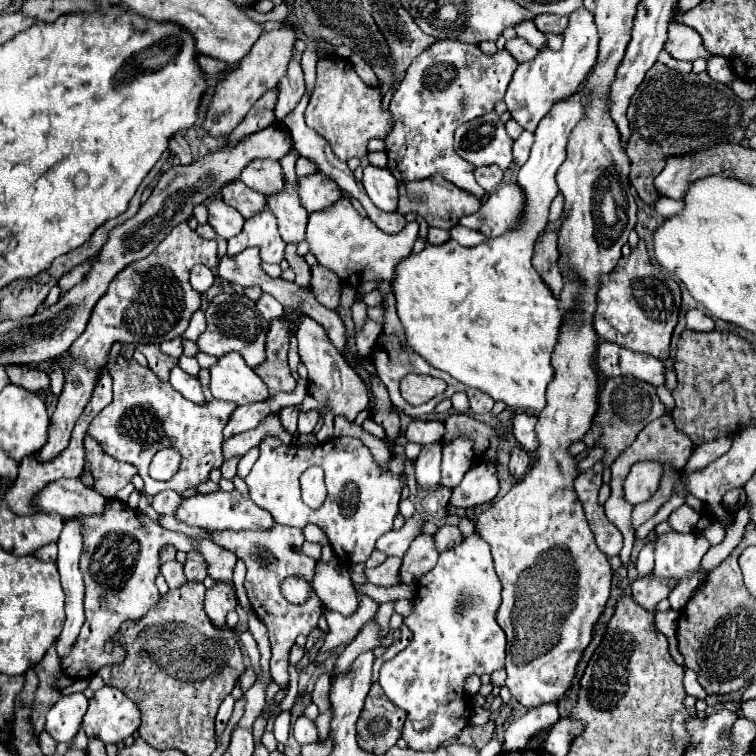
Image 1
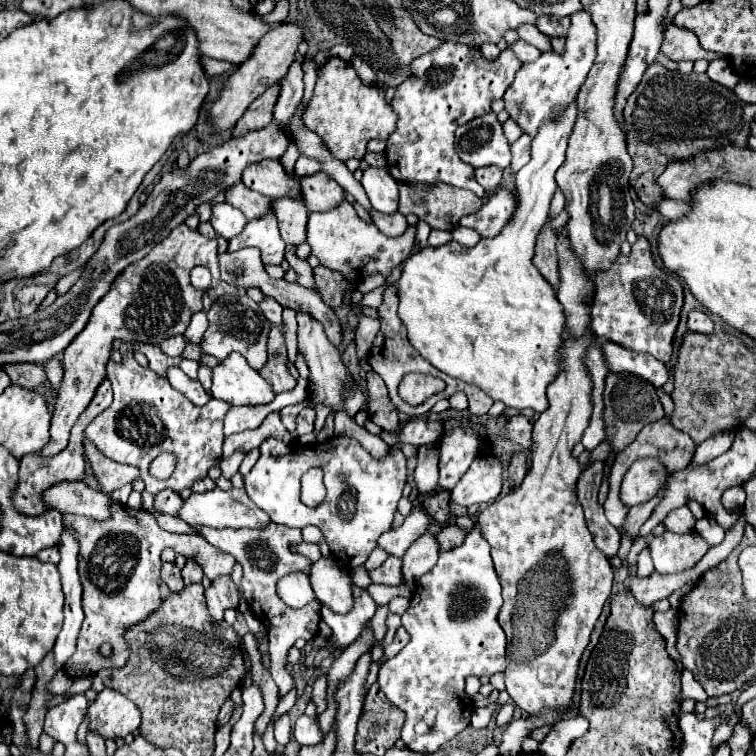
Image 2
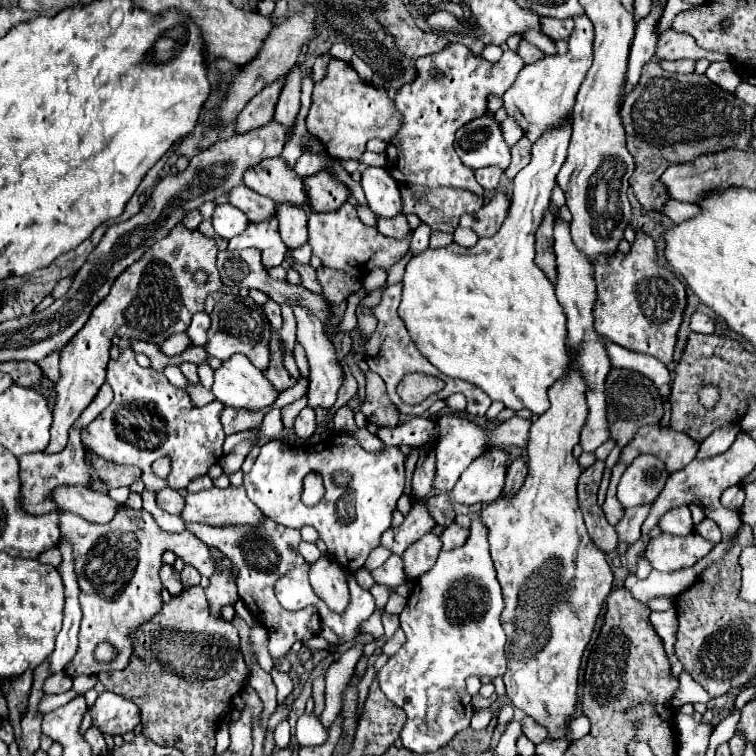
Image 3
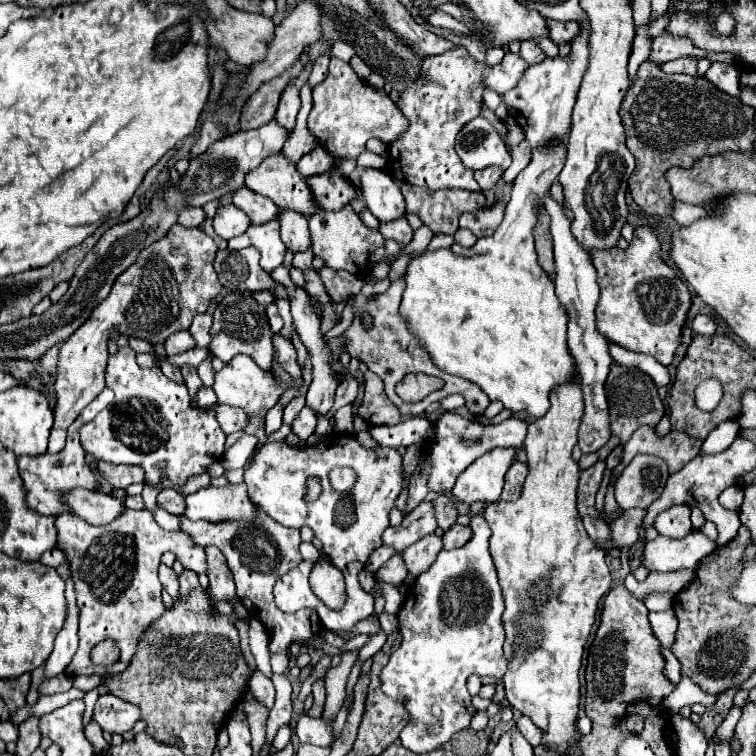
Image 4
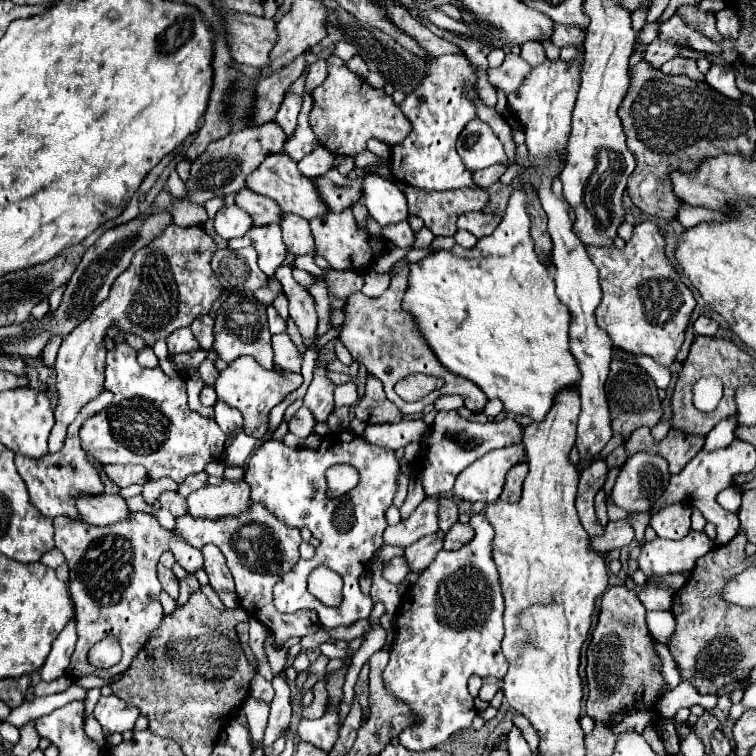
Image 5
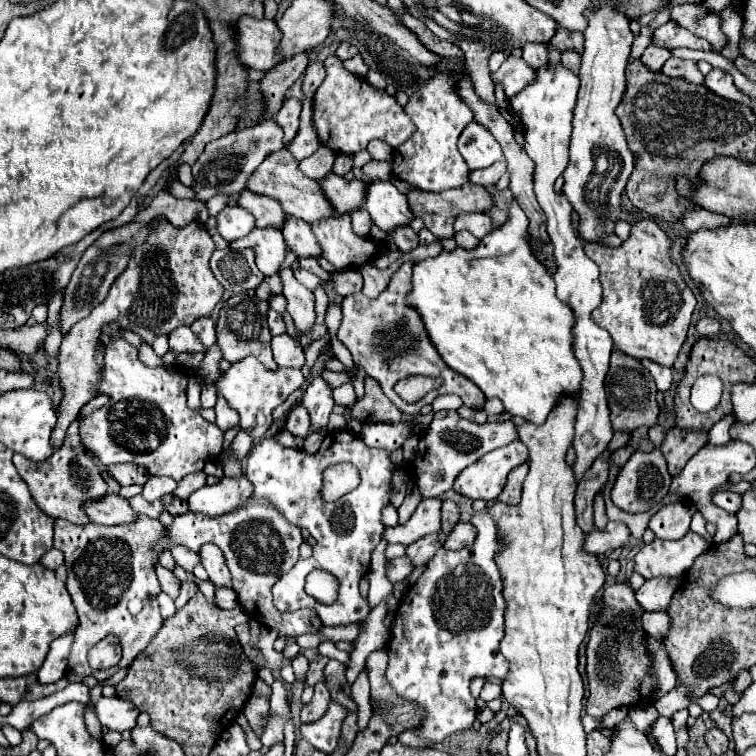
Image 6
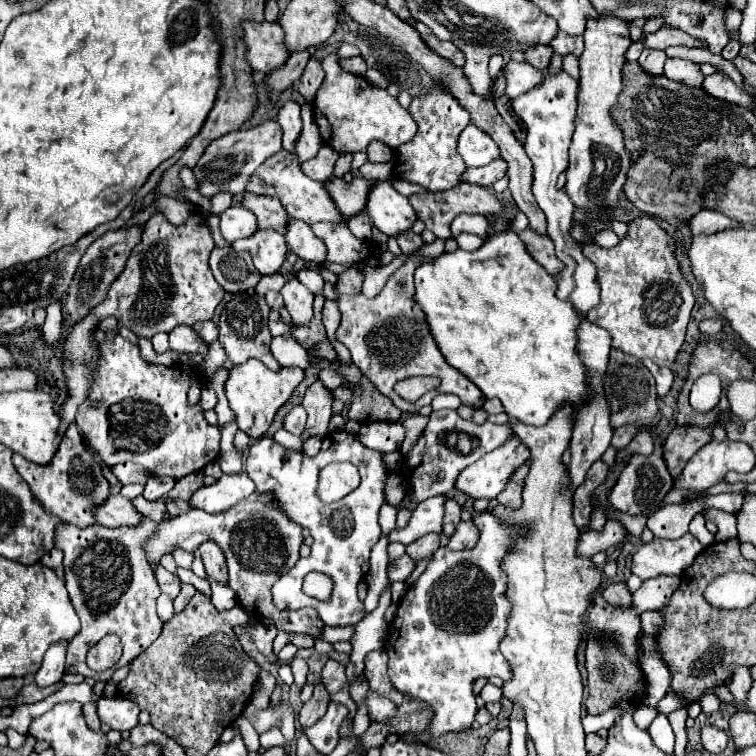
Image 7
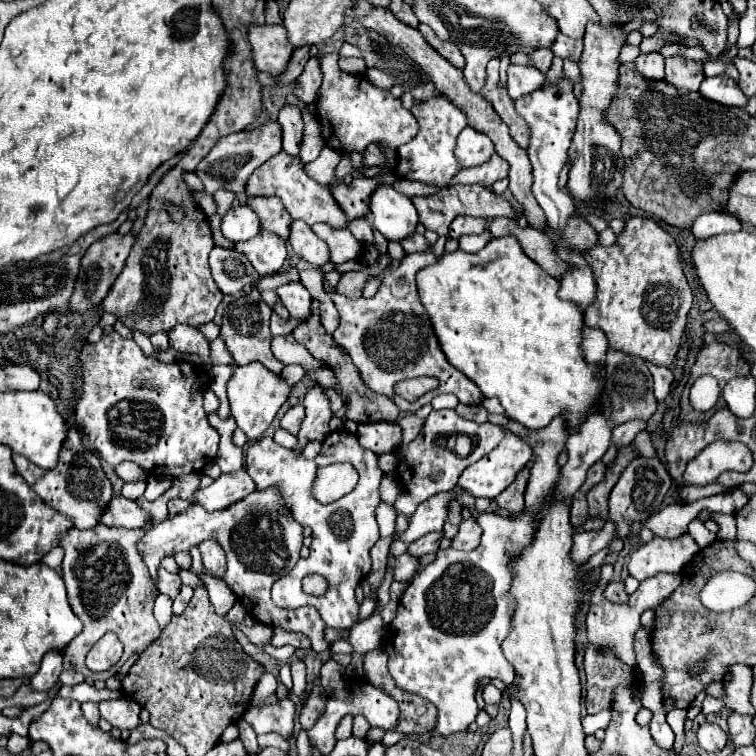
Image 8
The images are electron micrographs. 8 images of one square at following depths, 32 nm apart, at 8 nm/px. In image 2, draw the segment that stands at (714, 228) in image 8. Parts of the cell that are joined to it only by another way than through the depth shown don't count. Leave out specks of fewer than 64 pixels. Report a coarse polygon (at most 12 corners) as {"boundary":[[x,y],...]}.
{"boundary":[[664,200],[656,206],[664,218],[674,220],[688,212],[686,202]]}

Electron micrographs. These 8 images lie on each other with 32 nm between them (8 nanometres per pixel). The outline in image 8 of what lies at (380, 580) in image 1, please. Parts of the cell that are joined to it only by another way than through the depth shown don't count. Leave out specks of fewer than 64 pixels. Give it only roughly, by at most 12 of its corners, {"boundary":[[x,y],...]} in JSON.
{"boundary":[[410,554],[394,562],[394,580],[410,580],[418,560]]}

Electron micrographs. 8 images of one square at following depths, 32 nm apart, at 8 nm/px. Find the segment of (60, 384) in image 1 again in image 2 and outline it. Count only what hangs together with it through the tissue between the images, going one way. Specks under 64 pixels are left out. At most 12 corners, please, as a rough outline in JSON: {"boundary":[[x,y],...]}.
{"boundary":[[62,356],[44,362],[52,390],[58,392],[64,376]]}

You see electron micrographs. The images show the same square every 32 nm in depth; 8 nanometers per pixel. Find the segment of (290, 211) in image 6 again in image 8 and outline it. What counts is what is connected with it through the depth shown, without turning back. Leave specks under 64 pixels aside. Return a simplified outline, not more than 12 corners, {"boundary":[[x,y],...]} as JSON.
{"boundary":[[284,150],[246,182],[308,226],[348,226],[330,190]]}

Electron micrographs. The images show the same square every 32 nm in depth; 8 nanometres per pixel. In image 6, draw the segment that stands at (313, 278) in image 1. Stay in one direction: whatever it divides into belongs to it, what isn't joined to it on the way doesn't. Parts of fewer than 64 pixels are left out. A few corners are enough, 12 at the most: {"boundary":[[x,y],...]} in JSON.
{"boundary":[[354,268],[330,272],[334,292],[342,298],[362,290]]}

